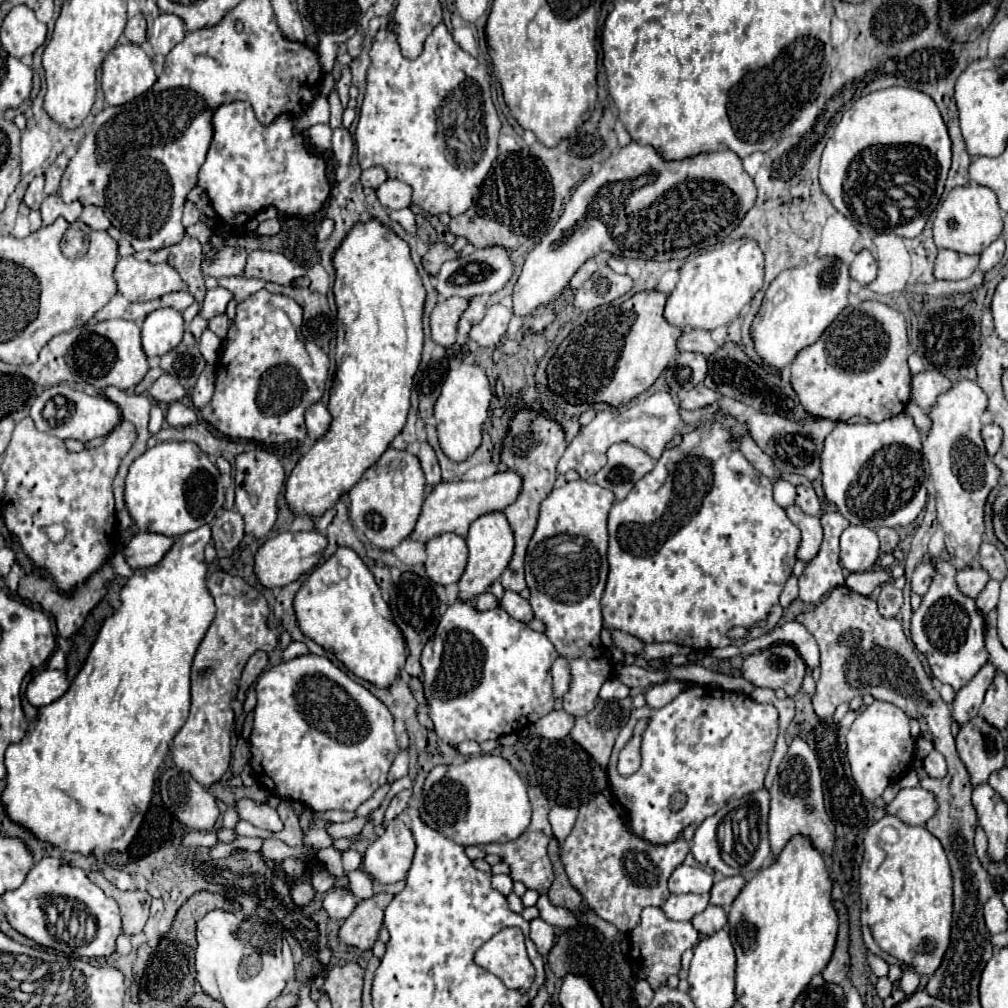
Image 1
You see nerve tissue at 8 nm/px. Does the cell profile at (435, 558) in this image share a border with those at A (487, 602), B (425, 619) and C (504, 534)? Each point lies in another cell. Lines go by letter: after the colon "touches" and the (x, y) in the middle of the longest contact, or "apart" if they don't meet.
A: apart
B: touches (431, 580)
C: touches (467, 558)

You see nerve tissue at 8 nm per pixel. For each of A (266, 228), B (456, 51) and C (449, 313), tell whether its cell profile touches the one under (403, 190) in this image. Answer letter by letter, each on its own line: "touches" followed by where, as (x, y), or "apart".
A: apart
B: touches (406, 183)
C: apart

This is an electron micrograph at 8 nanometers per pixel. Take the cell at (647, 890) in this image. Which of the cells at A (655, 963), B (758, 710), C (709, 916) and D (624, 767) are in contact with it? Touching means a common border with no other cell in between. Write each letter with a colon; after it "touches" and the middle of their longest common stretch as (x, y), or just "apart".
A: touches (641, 913)
B: touches (646, 839)
C: apart
D: apart

